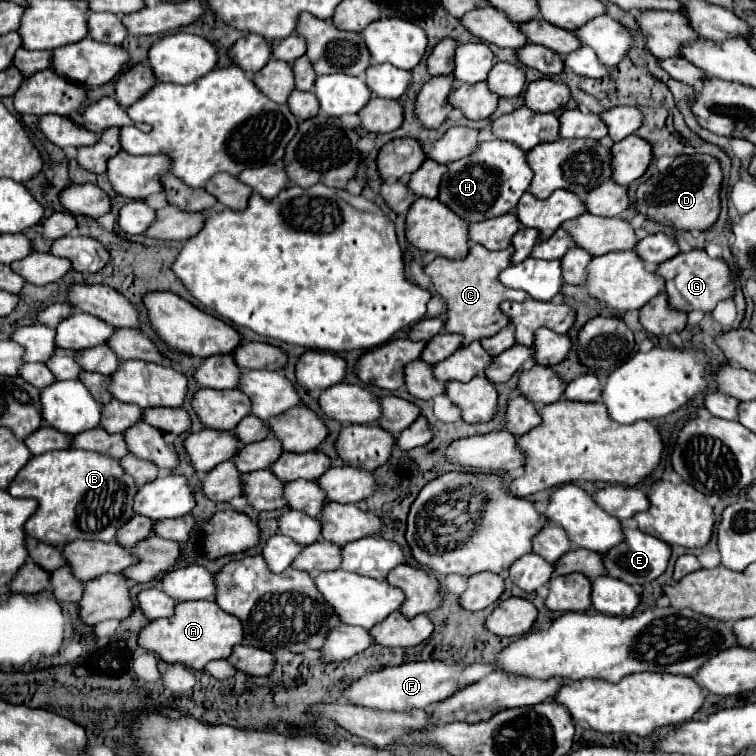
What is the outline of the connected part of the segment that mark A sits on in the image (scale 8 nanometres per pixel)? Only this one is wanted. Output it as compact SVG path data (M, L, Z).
M183 601L175 607L175 615L151 621L139 633L139 645L157 653L167 663L181 663L189 669L203 671L213 659L227 659L233 647L243 643L241 621L225 613L215 601Z

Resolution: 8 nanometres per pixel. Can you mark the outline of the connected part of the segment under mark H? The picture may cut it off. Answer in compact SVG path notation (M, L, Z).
M493 139L481 143L475 155L449 163L449 171L443 177L437 199L469 223L485 221L491 217L511 213L517 207L521 195L529 189L531 179L533 171L527 165L525 151L521 147L515 147L515 143Z

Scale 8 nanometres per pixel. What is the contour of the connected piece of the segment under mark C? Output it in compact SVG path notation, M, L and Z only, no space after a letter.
M473 245L469 255L461 261L453 261L447 257L435 257L427 267L425 273L431 277L437 293L447 303L447 321L445 329L449 333L463 335L463 345L469 345L473 341L493 337L497 335L507 323L507 315L501 311L501 303L505 299L513 301L525 301L527 293L521 289L507 289L499 281L499 273L511 265L513 247L501 249L501 251L489 251L483 245Z

